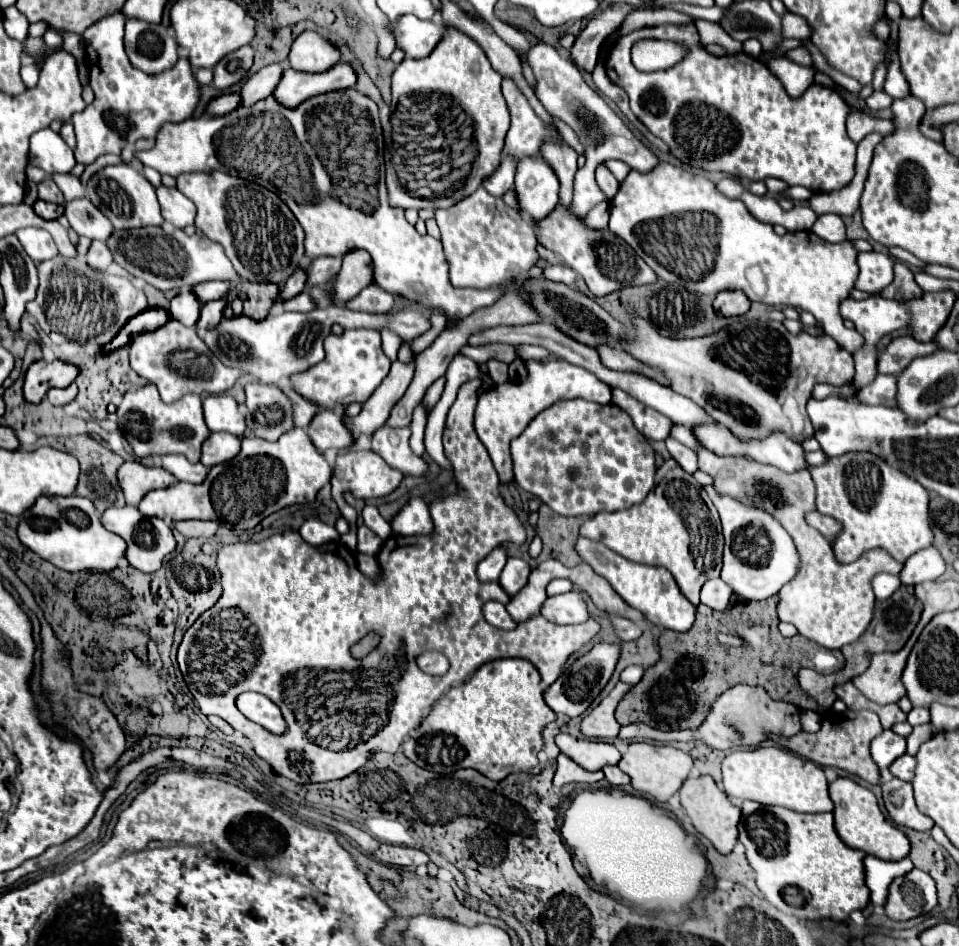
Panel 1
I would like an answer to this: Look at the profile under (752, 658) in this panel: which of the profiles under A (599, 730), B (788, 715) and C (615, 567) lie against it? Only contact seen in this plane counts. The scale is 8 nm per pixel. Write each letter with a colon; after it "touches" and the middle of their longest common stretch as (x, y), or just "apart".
A: touches (616, 719)
B: touches (749, 685)
C: touches (682, 631)

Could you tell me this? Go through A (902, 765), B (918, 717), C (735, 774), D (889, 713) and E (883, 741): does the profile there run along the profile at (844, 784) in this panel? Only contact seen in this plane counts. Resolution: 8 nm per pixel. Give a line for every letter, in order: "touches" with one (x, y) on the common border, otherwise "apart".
A: apart
B: apart
C: touches (830, 798)
D: apart
E: apart

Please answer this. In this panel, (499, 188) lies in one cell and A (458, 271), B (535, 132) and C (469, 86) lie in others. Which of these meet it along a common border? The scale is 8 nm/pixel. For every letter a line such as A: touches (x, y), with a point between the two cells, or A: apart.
A: touches (489, 192)
B: touches (510, 156)
C: touches (493, 172)

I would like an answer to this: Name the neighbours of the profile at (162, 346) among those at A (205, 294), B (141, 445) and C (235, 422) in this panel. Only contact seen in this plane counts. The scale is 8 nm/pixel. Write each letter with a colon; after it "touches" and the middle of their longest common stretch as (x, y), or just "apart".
A: apart
B: touches (172, 401)
C: touches (215, 393)

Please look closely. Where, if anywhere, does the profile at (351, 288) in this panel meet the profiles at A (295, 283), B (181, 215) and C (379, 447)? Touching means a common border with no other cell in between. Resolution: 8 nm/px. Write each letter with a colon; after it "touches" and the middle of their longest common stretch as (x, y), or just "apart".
A: apart
B: apart
C: apart

